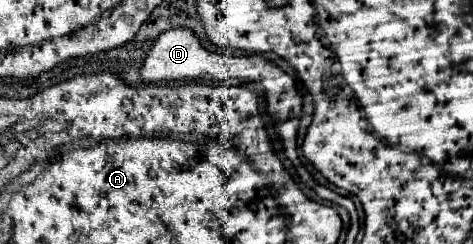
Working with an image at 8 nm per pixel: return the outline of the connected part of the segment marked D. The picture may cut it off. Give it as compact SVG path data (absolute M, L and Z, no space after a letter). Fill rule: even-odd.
M174 28L164 32L150 52L146 54L138 76L142 82L168 82L168 80L220 80L220 54L208 52L206 48L200 46L198 38L194 36L192 30L186 28Z

